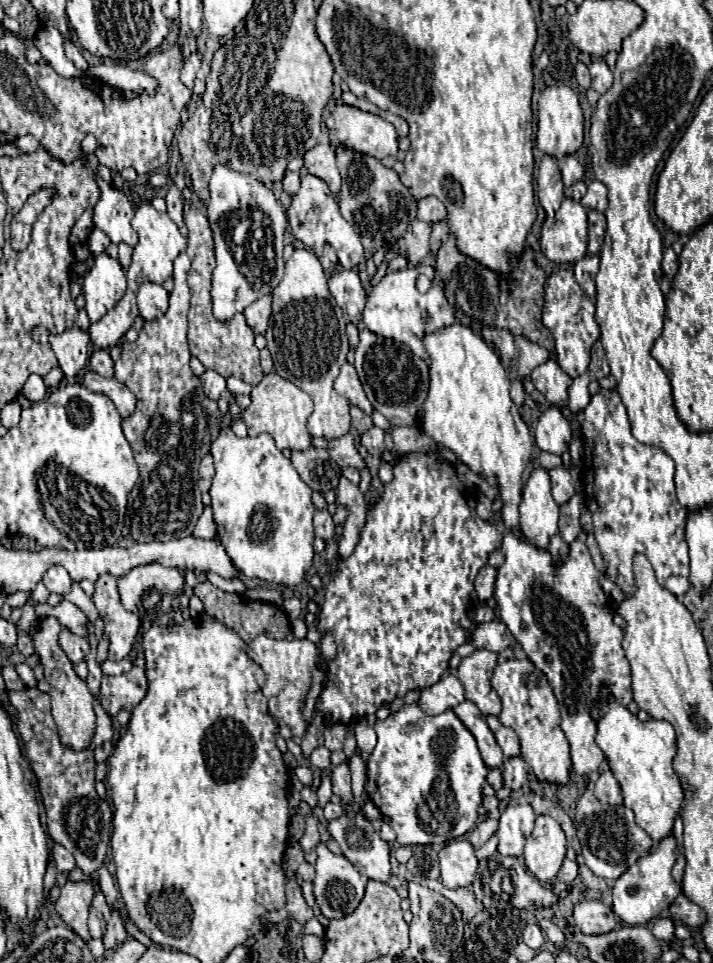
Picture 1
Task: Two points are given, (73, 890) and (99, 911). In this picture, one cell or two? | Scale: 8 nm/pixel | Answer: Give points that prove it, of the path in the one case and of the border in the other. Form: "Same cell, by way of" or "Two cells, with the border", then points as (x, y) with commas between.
Two cells, with the border (91, 938), (87, 926), (87, 920), (89, 917), (90, 905), (92, 904), (93, 898), (96, 896), (98, 889)

